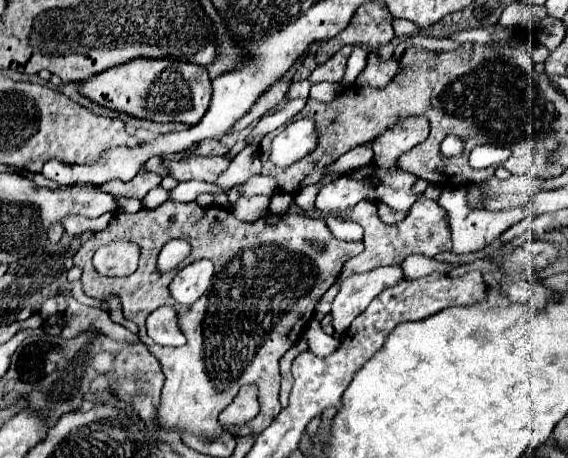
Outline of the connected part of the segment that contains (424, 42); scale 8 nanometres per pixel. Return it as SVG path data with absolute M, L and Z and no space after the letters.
M410 36L408 37L408 40L406 40L406 42L400 46L400 48L396 48L393 56L397 59L400 58L405 50L410 46L420 46L422 48L426 48L427 50L441 52L457 50L458 48L463 47L464 44L448 39L436 40L434 38L424 36Z

